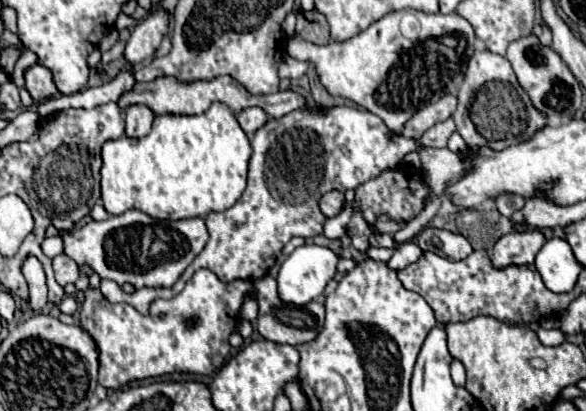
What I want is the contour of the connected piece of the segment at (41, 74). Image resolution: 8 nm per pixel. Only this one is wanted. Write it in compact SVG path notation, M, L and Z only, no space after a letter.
M31 65L29 69L25 69L23 77L25 77L25 89L31 93L35 103L41 103L49 97L59 95L59 91L53 83L51 71L43 65Z

